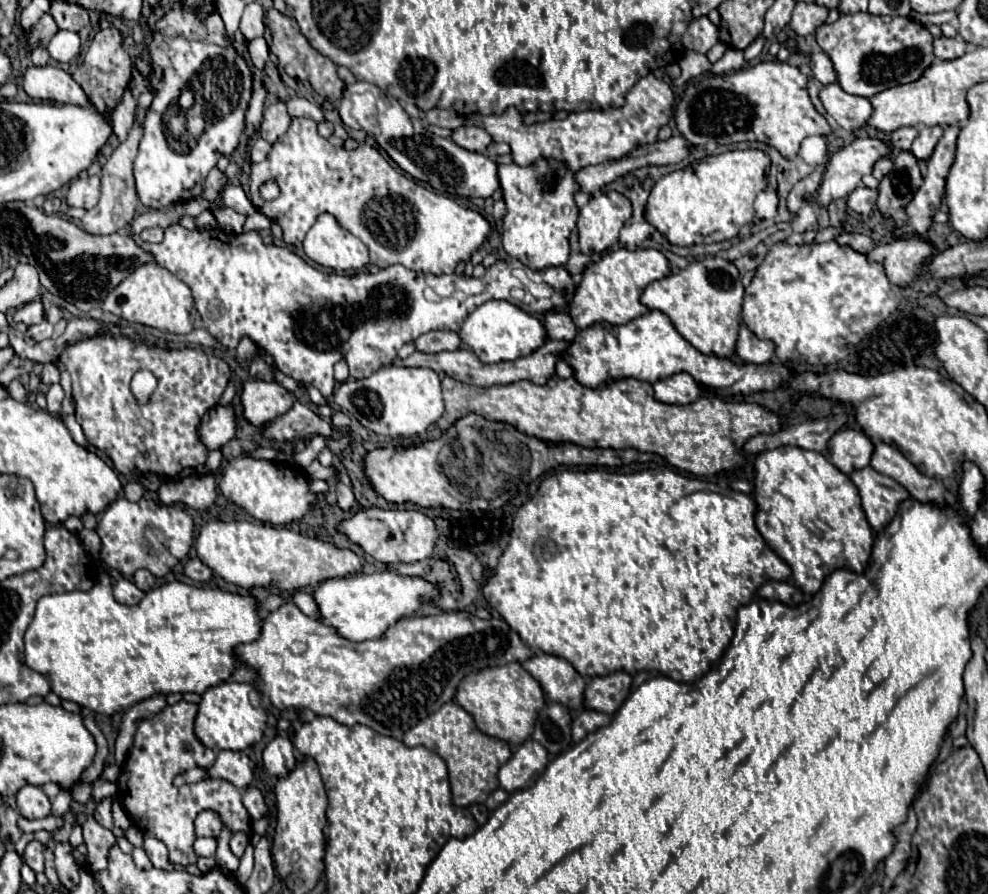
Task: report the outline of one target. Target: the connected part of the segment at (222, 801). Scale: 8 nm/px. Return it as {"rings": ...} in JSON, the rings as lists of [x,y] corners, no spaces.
{"rings":[[[179,701],[175,705],[167,705],[155,717],[141,721],[133,747],[117,779],[117,801],[127,811],[131,823],[139,831],[163,841],[169,849],[169,861],[183,867],[187,867],[187,853],[193,851],[193,843],[197,839],[193,821],[199,811],[213,809],[231,829],[251,829],[251,817],[241,803],[241,793],[229,781],[209,777],[199,783],[181,787],[173,785],[175,775],[193,767],[209,769],[215,763],[215,753],[195,737],[195,709],[199,709],[195,703]]]}

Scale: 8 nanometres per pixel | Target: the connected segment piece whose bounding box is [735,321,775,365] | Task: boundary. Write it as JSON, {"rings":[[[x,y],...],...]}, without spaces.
{"rings":[[[741,321],[739,325],[739,335],[735,343],[735,353],[745,361],[745,363],[769,363],[775,353],[775,345],[771,341],[761,341],[751,333],[751,329]]]}

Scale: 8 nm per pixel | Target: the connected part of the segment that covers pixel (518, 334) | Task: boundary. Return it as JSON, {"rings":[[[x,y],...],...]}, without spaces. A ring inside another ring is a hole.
{"rings":[[[487,301],[477,307],[463,323],[459,331],[463,343],[483,361],[483,363],[499,363],[499,361],[515,361],[519,357],[527,357],[545,345],[547,329],[533,315],[523,309],[511,305],[509,301]]]}

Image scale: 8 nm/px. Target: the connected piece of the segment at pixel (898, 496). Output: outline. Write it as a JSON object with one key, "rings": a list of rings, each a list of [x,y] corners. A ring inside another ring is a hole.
{"rings":[[[873,467],[855,469],[855,473],[851,473],[849,477],[859,489],[861,505],[869,525],[875,531],[883,531],[885,525],[895,517],[901,499],[907,499],[909,493],[901,489],[897,481],[875,471]]]}

